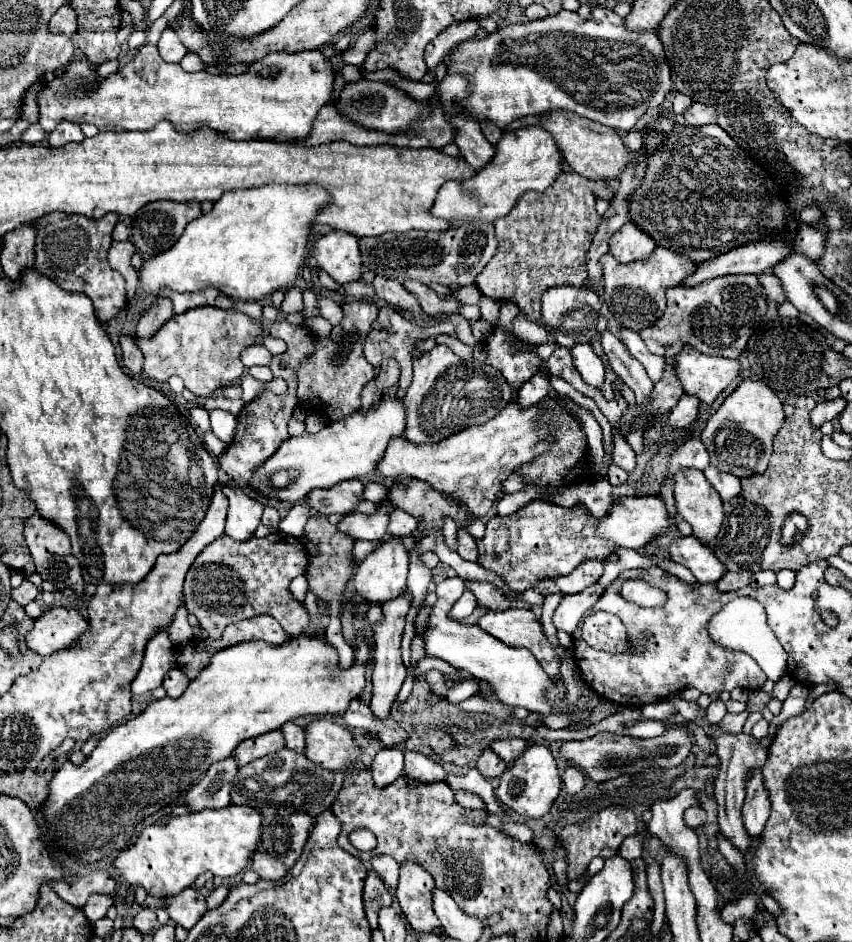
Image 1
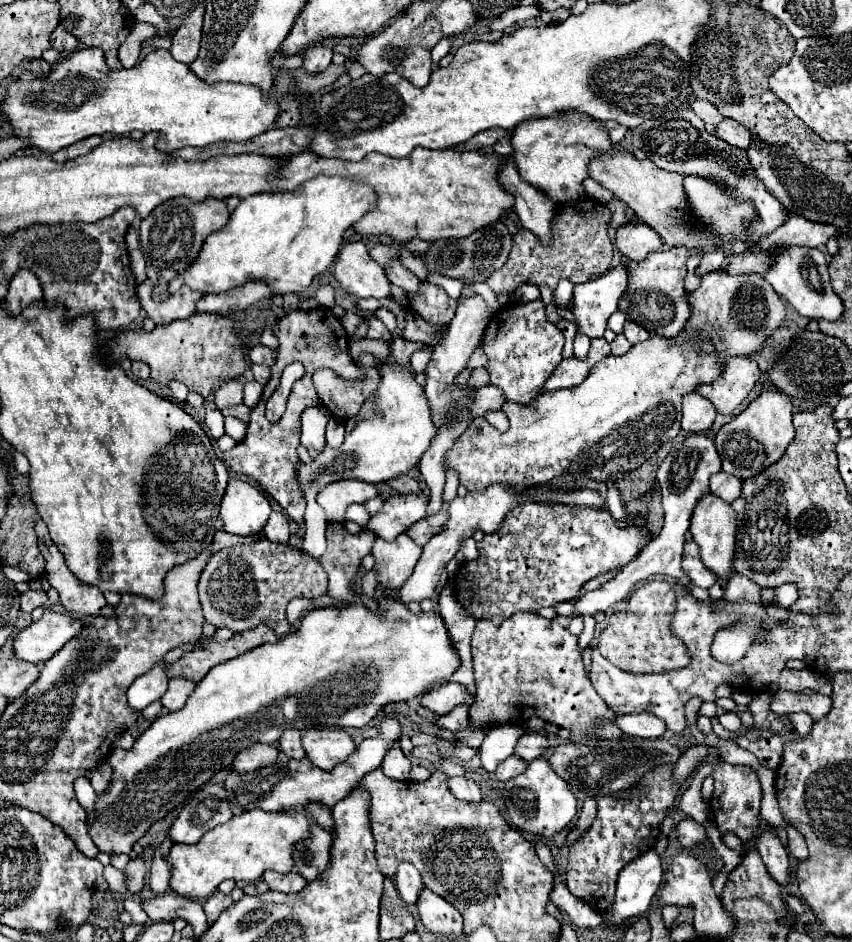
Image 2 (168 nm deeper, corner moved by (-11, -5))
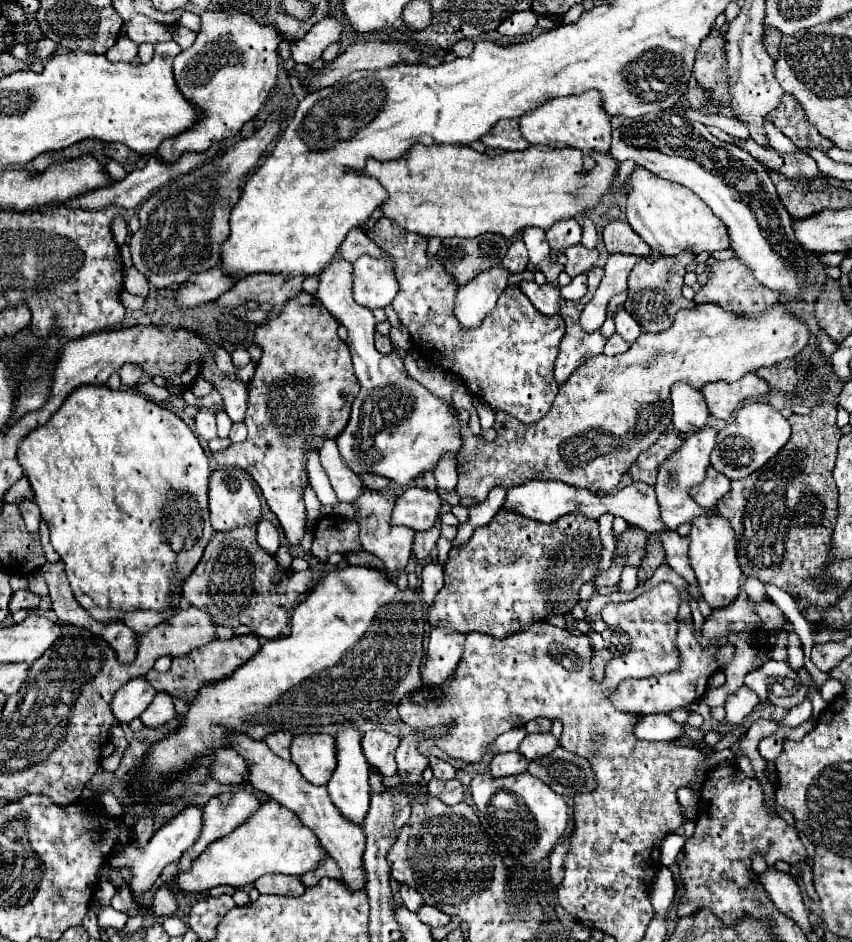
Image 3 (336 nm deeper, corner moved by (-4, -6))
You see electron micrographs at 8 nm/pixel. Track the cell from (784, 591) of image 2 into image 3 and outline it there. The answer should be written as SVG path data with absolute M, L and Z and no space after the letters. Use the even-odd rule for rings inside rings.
M745 578L743 588L747 590L749 598L753 600L767 600L767 592L765 592L765 584L759 582L757 578Z

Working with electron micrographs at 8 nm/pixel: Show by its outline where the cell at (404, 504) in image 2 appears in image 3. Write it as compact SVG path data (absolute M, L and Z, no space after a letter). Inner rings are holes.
M407 488L397 500L391 514L391 524L403 524L411 530L429 530L435 524L441 500L437 492L425 488Z

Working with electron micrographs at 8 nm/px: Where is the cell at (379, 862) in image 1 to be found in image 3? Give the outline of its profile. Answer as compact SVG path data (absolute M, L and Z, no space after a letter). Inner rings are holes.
M401 884L401 886L399 886L399 898L401 898L401 904L403 904L407 910L411 910L411 912L415 912L415 910L423 904L421 894L419 894L415 888L407 886L407 884Z

